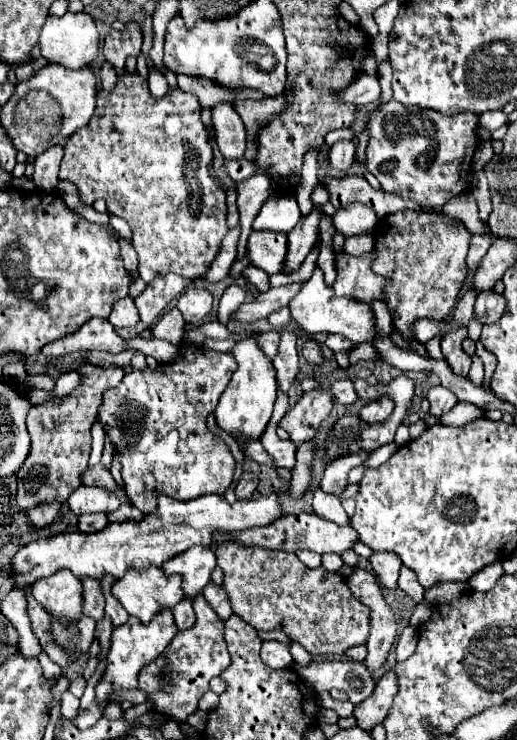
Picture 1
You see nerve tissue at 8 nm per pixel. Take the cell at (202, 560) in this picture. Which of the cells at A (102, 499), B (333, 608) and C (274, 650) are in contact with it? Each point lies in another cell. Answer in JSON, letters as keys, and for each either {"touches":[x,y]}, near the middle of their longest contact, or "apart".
{"A":"apart","B":{"touches":[215,557]},"C":"apart"}

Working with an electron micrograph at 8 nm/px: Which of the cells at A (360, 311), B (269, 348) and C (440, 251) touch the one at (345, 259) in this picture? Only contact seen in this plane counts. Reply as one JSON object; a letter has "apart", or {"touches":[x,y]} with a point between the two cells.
{"A":{"touches":[349,297]},"B":"apart","C":{"touches":[380,274]}}

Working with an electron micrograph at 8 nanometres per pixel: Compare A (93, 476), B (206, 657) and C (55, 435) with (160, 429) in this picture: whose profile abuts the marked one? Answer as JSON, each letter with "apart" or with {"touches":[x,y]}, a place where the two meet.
{"A":{"touches":[128,496]},"B":"apart","C":{"touches":[105,391]}}

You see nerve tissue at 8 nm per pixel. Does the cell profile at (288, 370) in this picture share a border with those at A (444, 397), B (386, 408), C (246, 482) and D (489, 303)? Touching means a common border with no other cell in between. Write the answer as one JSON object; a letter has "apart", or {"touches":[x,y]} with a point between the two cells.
{"A":"apart","B":"apart","C":"apart","D":"apart"}

